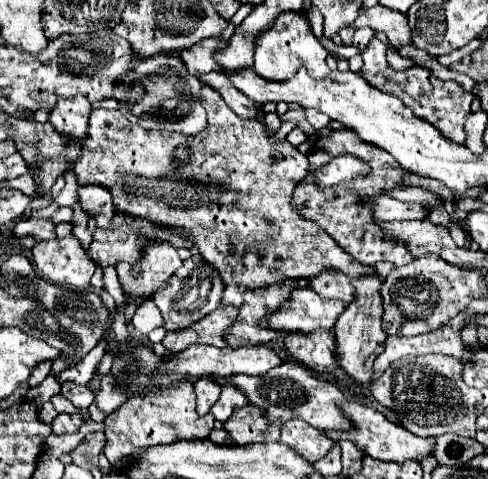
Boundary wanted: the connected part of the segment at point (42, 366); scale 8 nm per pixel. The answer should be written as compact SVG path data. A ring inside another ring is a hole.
M41 361L33 371L31 371L31 377L29 377L29 385L31 387L37 387L51 371L51 361Z

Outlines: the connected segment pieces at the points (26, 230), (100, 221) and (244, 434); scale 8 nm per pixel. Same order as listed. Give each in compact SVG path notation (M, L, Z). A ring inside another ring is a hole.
M29 217L19 221L13 227L13 235L15 237L23 237L23 235L33 235L41 241L49 241L55 239L55 225L49 219L39 219L39 217Z
M83 185L79 187L79 203L85 213L95 213L95 221L101 229L109 229L113 219L113 199L107 189L101 185Z
M245 405L237 409L235 415L223 427L229 431L231 441L235 445L245 445L245 443L255 442L255 433L261 433L263 429L267 429L267 423L266 416L257 407Z

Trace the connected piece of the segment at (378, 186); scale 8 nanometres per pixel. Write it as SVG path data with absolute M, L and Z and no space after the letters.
M341 129L341 131L333 131L329 133L325 139L321 137L321 145L325 145L325 149L335 155L335 153L351 153L357 157L363 157L369 165L371 165L371 175L367 177L357 177L351 181L351 185L343 183L339 187L331 187L331 189L317 189L313 185L311 175L295 187L293 193L293 205L297 209L297 213L305 219L313 219L319 227L323 227L339 245L343 245L343 249L347 253L351 253L351 257L361 259L365 265L375 265L377 261L389 261L393 265L407 265L413 261L411 251L401 243L401 241L385 241L385 229L381 227L381 223L373 217L373 205L375 199L381 195L381 191L397 187L397 185L405 185L403 177L405 171L401 169L401 165L385 151L373 147L373 157L369 157L371 153L365 151L365 143L359 141L359 137L355 139L355 133L351 133L351 129Z

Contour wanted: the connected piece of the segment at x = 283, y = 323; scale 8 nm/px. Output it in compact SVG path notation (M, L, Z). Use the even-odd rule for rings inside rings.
M311 287L293 289L283 307L263 317L259 325L275 331L301 331L301 333L311 333L321 327L333 329L343 309L345 309L343 301L323 299Z

